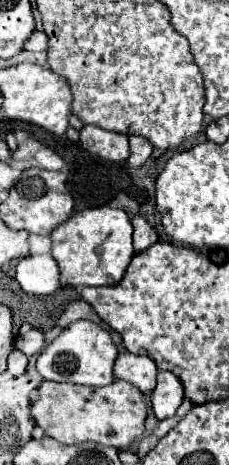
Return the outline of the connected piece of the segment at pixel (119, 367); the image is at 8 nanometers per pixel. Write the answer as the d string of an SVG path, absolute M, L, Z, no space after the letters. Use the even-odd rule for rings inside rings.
M122 352L114 360L114 378L130 382L136 388L140 388L142 392L154 390L156 372L158 372L158 368L150 360L150 356L138 356L138 354Z

